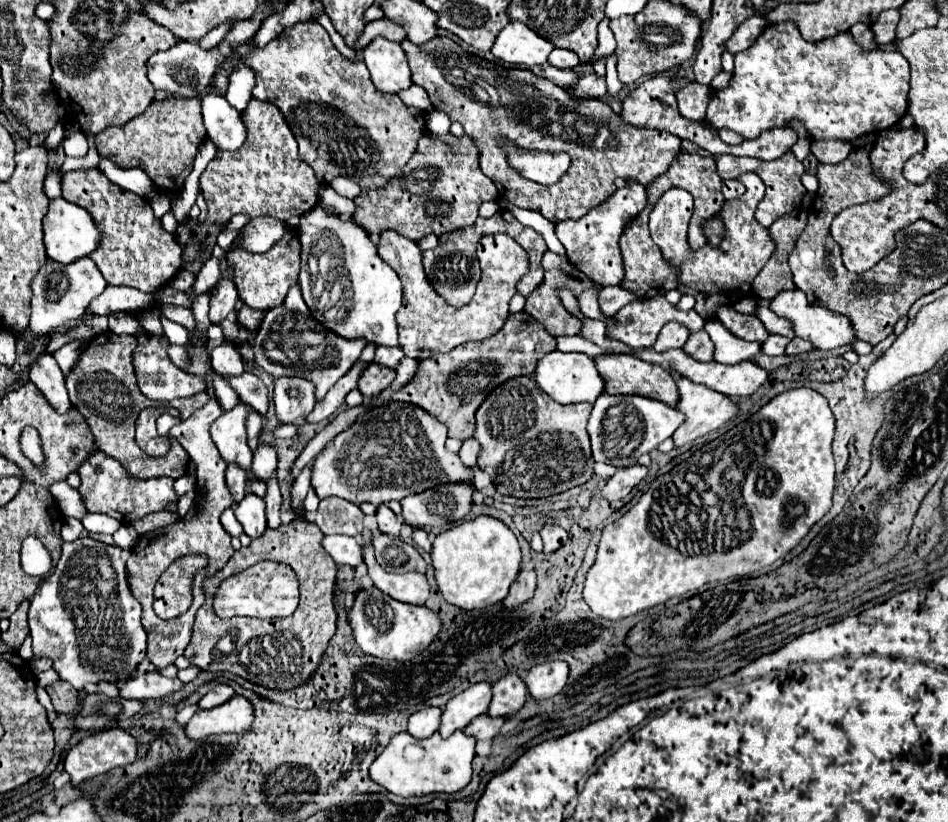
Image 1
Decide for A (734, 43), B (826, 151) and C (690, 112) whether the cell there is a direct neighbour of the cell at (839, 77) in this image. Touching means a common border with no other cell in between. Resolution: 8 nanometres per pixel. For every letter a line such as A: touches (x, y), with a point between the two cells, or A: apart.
A: touches (752, 43)
B: touches (831, 141)
C: touches (707, 104)

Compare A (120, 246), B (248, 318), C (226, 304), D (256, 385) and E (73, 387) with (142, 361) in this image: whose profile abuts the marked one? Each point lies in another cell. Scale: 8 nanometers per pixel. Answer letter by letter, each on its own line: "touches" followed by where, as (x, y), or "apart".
A: apart
B: apart
C: apart
D: apart
E: touches (136, 377)

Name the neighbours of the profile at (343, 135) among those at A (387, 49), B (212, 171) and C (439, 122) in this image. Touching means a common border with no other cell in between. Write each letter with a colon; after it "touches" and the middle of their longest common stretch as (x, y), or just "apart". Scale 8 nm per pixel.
A: touches (372, 81)
B: touches (285, 121)
C: touches (426, 123)

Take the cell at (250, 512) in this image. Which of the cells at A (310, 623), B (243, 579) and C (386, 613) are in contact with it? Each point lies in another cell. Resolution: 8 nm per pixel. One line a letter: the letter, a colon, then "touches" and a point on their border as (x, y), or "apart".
A: touches (260, 535)
B: apart
C: apart

